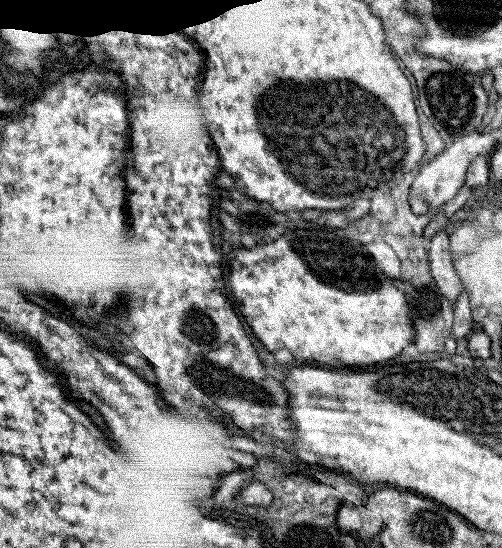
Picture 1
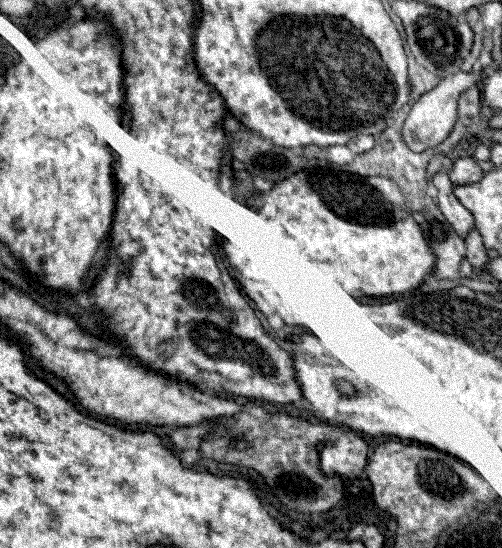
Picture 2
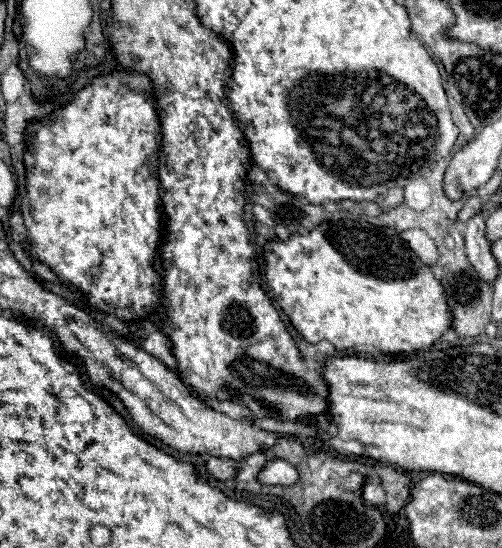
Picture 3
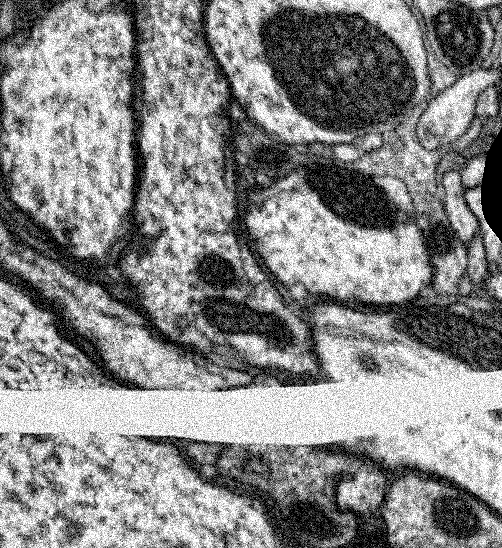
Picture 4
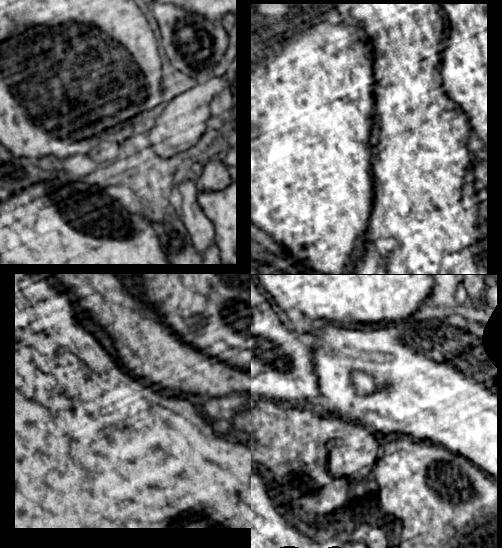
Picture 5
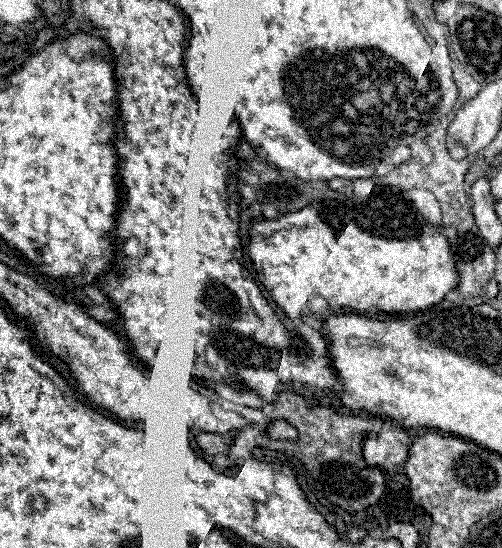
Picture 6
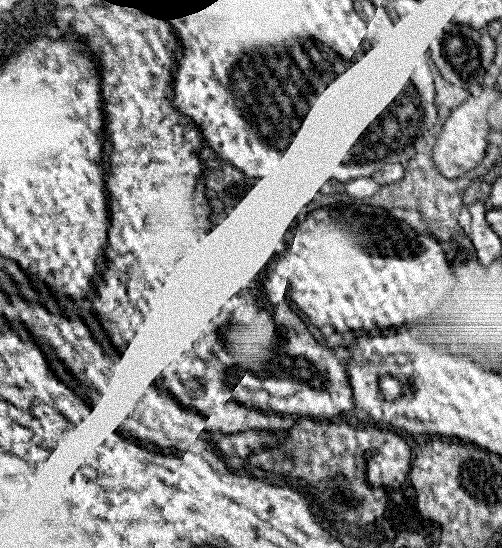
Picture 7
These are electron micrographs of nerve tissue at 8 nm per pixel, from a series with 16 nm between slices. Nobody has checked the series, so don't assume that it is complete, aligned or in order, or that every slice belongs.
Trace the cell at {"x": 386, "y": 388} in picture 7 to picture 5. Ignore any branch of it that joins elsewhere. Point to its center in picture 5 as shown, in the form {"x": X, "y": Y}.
{"x": 365, "y": 384}

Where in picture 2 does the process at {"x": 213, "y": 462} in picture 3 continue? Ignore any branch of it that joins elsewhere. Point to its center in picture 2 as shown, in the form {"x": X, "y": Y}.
{"x": 186, "y": 439}

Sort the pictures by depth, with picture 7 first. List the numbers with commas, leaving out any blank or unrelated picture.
7, 5, 2, 4, 6, 1, 3

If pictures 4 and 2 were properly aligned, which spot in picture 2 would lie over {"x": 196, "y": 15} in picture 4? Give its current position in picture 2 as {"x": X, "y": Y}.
{"x": 185, "y": 41}

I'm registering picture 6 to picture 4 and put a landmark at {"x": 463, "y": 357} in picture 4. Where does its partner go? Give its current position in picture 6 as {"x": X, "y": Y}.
{"x": 488, "y": 361}

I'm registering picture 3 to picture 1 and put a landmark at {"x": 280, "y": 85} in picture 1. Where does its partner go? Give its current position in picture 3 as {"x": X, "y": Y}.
{"x": 308, "y": 77}

